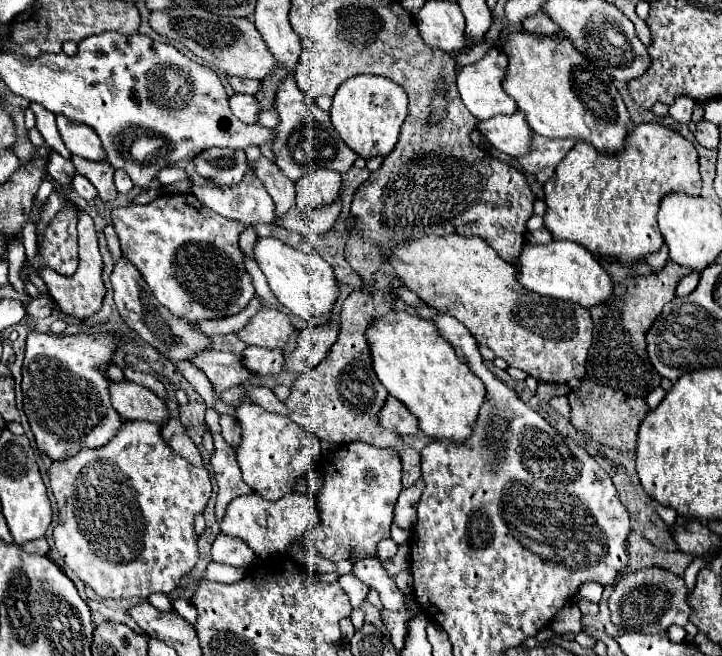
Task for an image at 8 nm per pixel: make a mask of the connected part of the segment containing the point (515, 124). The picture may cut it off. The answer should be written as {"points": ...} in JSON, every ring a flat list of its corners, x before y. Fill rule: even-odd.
{"points":[[516,112,512,116,494,116,476,124,476,130,500,152,510,156,526,154,530,148,530,134,524,114]]}

